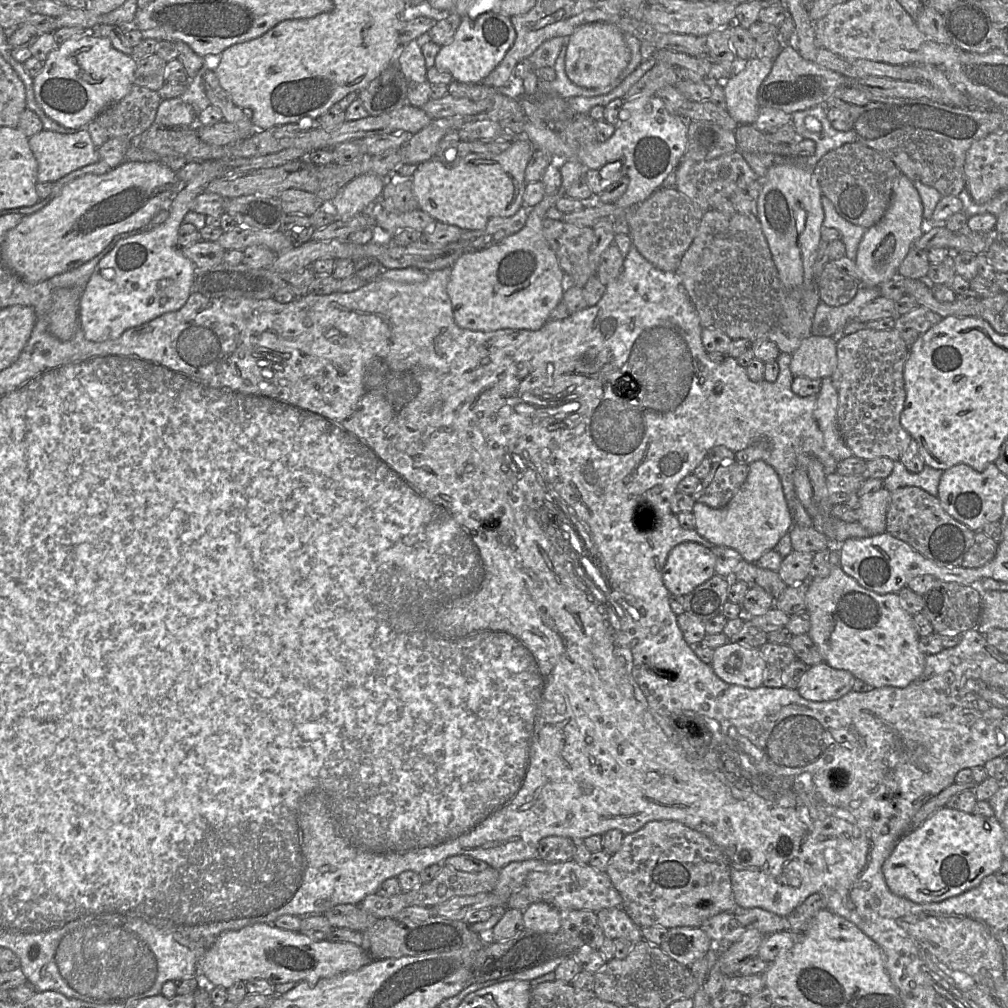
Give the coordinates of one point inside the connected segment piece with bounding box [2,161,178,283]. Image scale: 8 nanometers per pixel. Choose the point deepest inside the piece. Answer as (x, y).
(77, 225)

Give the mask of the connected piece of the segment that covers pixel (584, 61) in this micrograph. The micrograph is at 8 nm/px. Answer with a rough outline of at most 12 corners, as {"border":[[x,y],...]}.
{"border":[[611,22],[577,28],[565,72],[577,86],[611,84],[630,61]]}

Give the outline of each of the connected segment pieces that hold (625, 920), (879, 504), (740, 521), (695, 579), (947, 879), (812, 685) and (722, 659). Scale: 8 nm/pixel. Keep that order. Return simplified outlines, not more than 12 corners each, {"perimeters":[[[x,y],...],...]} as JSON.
{"perimeters":[[[623,908],[596,914],[605,937],[643,939],[641,928]],[[891,492],[860,497],[859,523],[871,535],[886,532]],[[748,466],[725,507],[695,502],[699,535],[756,563],[794,520],[775,469]],[[682,542],[662,570],[670,594],[685,596],[716,574],[710,549]],[[942,807],[882,866],[915,903],[958,896],[994,874],[1005,832]],[[822,662],[808,667],[797,692],[833,701],[852,692],[849,671]],[[728,640],[710,666],[728,684],[763,686],[759,648]]]}

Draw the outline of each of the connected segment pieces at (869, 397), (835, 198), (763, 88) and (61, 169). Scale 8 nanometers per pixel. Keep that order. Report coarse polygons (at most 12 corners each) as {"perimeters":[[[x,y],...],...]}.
{"perimeters":[[[895,329],[836,344],[837,423],[854,456],[898,461],[910,348]],[[857,141],[812,172],[837,213],[878,223],[901,174]],[[780,49],[760,107],[792,115],[823,105],[853,78]],[[86,128],[29,138],[38,182],[98,162]]]}

